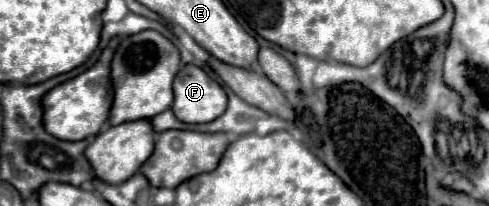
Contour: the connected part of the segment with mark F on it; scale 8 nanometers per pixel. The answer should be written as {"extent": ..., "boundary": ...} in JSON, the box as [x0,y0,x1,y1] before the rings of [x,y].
{"extent":[172,64,226,124],"boundary":[[[194,64],[182,66],[174,80],[172,110],[178,120],[188,124],[212,122],[226,110],[224,88]]]}

